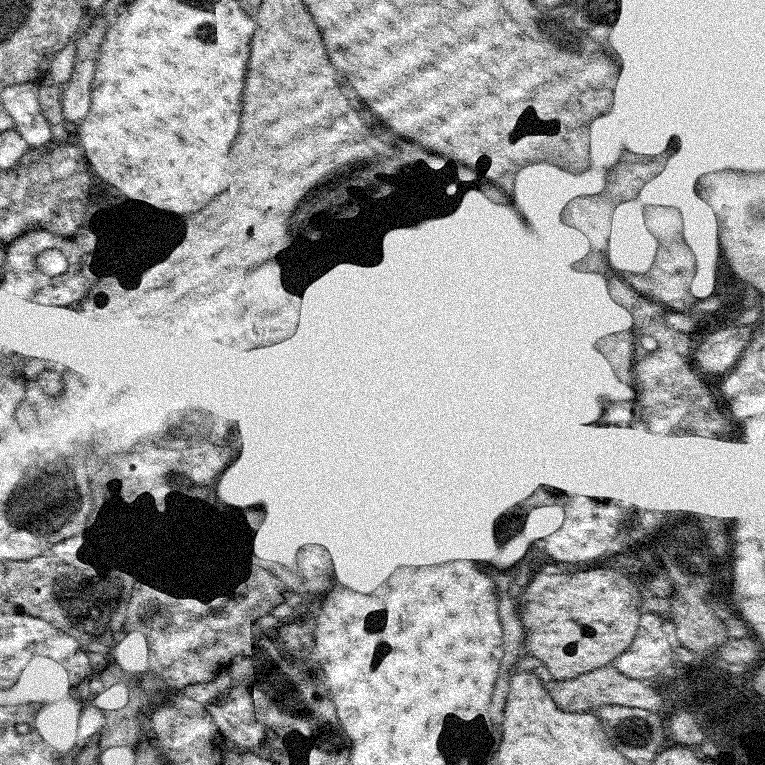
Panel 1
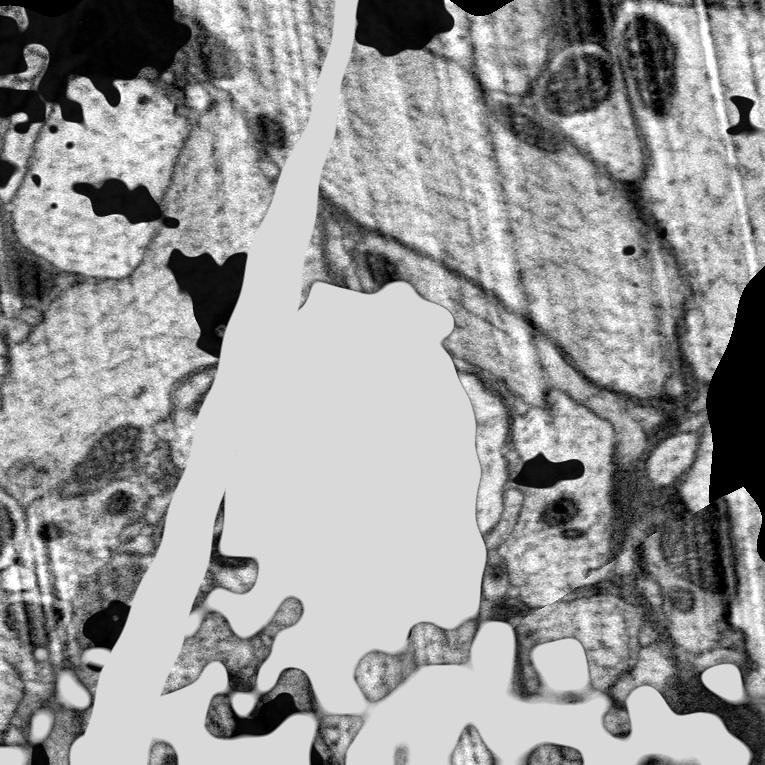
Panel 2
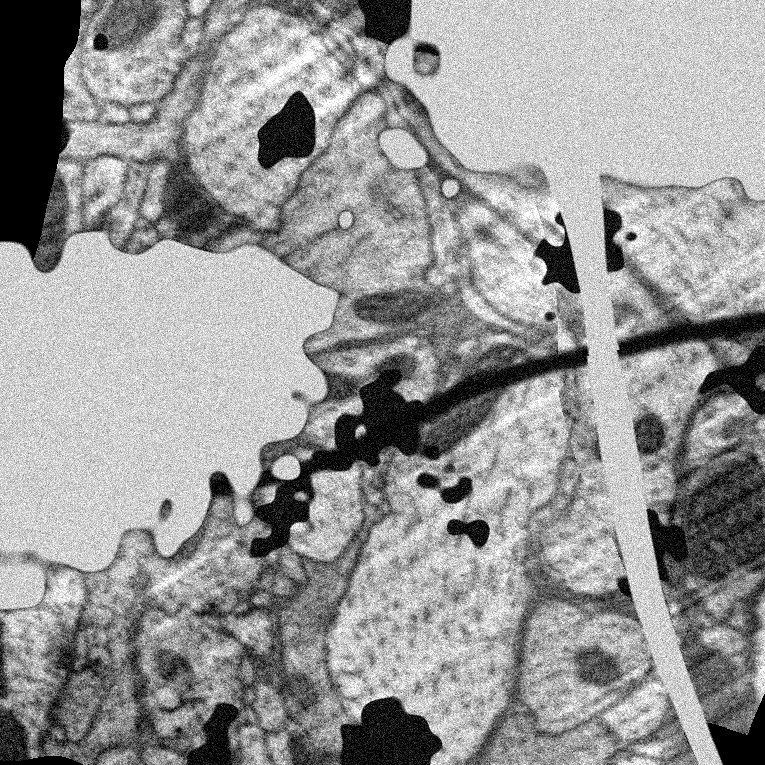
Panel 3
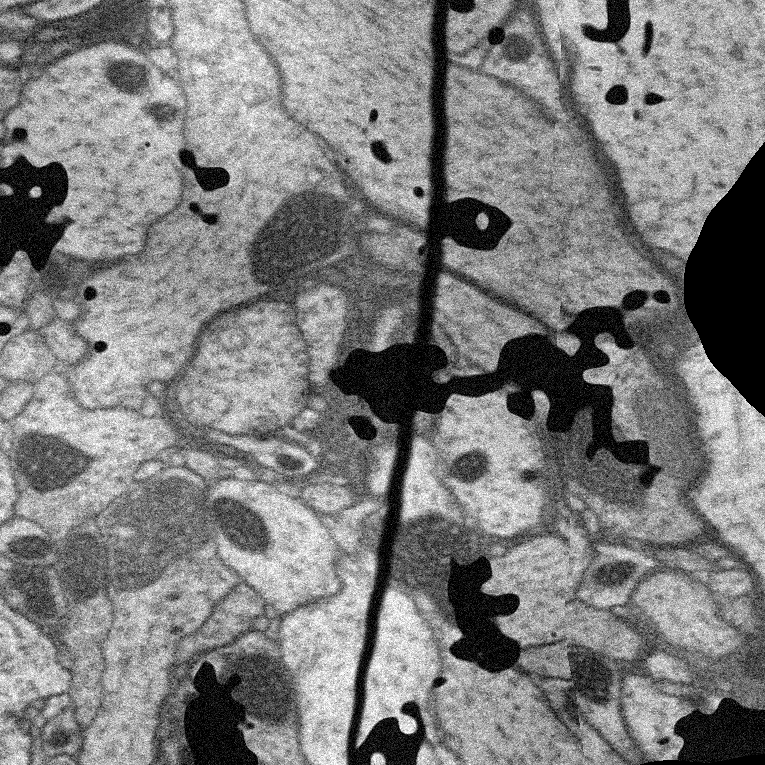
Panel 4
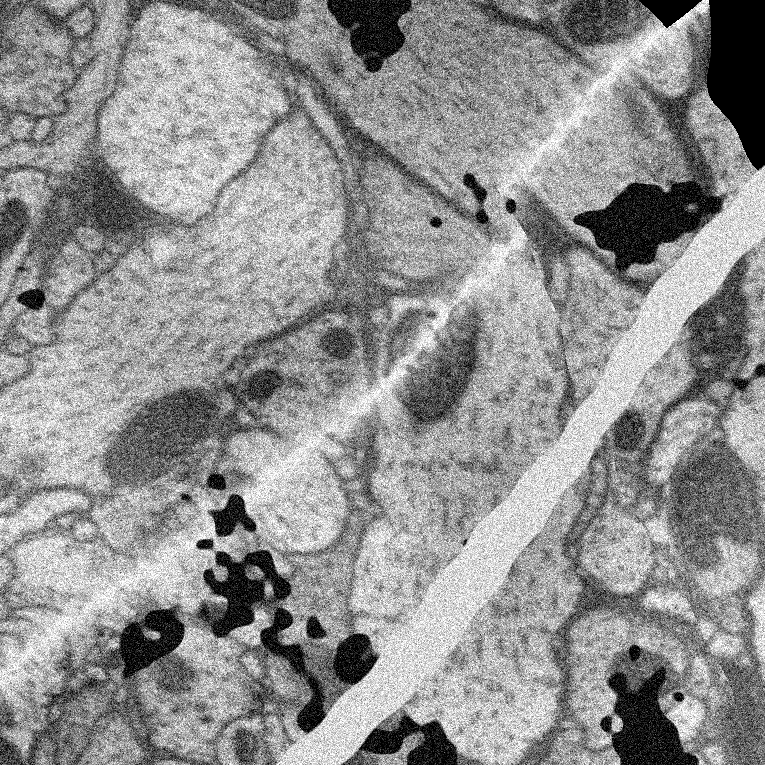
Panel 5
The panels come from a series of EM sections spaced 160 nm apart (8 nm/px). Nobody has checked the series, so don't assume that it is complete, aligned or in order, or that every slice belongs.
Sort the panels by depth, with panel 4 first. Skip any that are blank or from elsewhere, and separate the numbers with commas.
4, 1, 2, 3, 5

